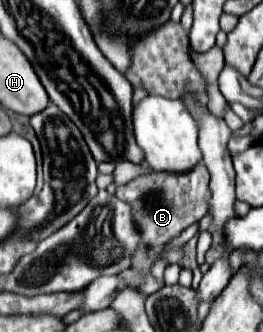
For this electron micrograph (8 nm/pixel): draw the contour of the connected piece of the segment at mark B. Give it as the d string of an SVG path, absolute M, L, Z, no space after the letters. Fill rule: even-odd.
M197 165L191 173L159 173L159 171L151 171L149 175L141 175L135 177L133 181L129 181L127 185L119 185L117 187L117 197L127 201L133 207L133 217L135 223L139 225L141 231L141 245L139 245L139 253L135 253L135 261L133 261L133 269L141 271L145 275L143 285L139 287L145 295L155 293L163 287L163 283L155 281L149 273L151 265L153 265L153 255L161 253L167 243L177 237L185 227L197 223L201 217L207 215L209 211L209 177L207 177L207 167L205 165Z

